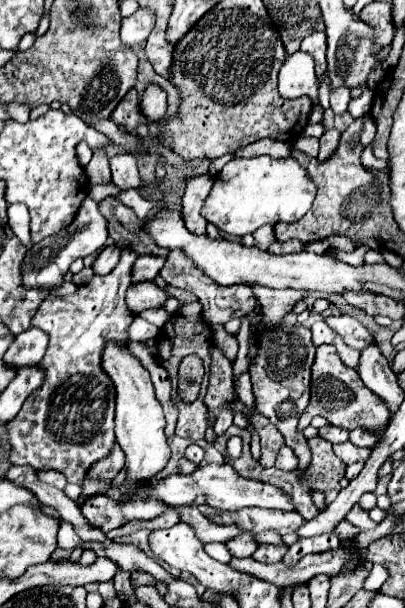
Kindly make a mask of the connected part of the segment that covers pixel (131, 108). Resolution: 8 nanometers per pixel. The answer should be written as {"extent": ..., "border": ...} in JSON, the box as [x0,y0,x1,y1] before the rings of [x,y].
{"extent":[113,88,151,132],"border":[[[131,88],[125,98],[119,102],[119,106],[113,112],[113,122],[119,124],[127,132],[135,132],[139,124],[151,124],[151,120],[141,112],[139,100],[137,100],[137,90]]]}

